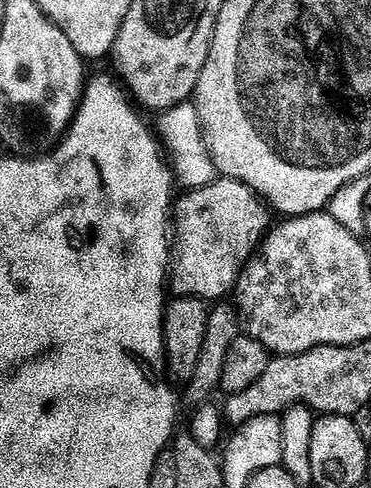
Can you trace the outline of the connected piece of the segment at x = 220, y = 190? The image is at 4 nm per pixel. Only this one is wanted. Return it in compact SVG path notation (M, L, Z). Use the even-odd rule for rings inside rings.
M218 176L216 181L212 181L207 187L199 187L198 189L190 189L184 194L186 197L176 202L175 217L177 213L177 249L175 245L175 256L171 261L171 289L177 292L181 297L199 297L206 303L217 303L222 300L221 297L225 292L232 290L236 284L240 272L245 268L250 257L253 256L258 248L260 241L271 228L271 220L269 221L269 213L271 209L268 204L258 194L253 192L253 188L249 185L244 185L242 181L237 181L234 177Z

